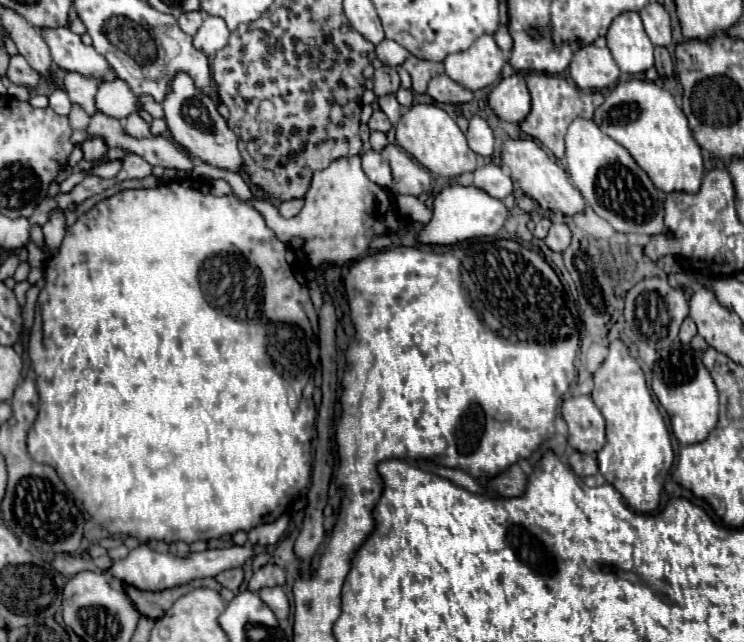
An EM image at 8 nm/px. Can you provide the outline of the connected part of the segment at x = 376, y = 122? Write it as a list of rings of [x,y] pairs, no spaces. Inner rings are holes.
[[[376,108],[376,110],[374,110],[374,114],[372,114],[372,118],[370,118],[368,126],[370,126],[370,130],[380,130],[380,132],[388,132],[388,130],[392,128],[392,124],[390,124],[388,116],[386,116],[380,108]]]

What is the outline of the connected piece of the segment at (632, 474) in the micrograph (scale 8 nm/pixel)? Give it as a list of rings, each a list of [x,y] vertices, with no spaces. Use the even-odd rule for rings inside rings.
[[[622,340],[610,344],[610,352],[594,372],[592,400],[606,420],[606,444],[598,452],[598,466],[606,482],[618,488],[626,504],[636,512],[654,512],[660,502],[664,478],[672,466],[674,452],[668,428],[658,412],[644,372]]]

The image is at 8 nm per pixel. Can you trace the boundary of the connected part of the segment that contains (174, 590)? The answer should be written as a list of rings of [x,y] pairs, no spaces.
[[[196,580],[196,582],[188,582],[188,584],[180,584],[180,586],[172,586],[172,588],[166,588],[166,590],[160,590],[160,592],[146,592],[146,590],[138,590],[130,584],[124,584],[126,588],[126,594],[130,598],[130,602],[138,608],[140,614],[144,614],[146,618],[150,620],[156,620],[156,618],[162,618],[168,608],[186,592],[190,592],[192,588],[198,588],[200,584],[206,584],[202,580]]]

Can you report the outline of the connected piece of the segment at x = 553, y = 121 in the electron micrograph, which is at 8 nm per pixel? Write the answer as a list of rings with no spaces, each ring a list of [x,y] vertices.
[[[530,74],[526,82],[528,82],[530,96],[532,96],[532,110],[530,110],[528,118],[520,124],[520,128],[534,140],[540,140],[558,160],[562,160],[566,128],[570,126],[570,122],[574,118],[592,118],[594,110],[604,102],[604,96],[600,92],[580,92],[576,86],[572,86],[562,76]]]

